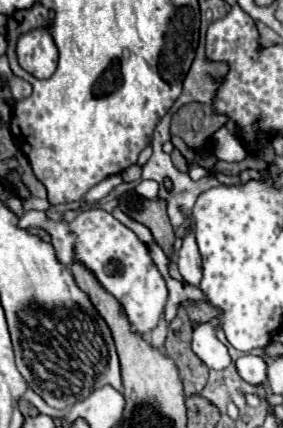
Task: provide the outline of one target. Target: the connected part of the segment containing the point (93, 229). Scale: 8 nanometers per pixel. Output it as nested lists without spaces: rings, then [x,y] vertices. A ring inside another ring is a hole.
[[[31,210],[20,218],[20,228],[30,226],[46,230],[50,234],[60,262],[84,262],[84,266],[88,266],[96,274],[100,284],[124,306],[132,322],[132,330],[148,334],[158,324],[158,318],[164,312],[168,300],[166,282],[150,258],[148,246],[110,212],[86,210],[74,222],[56,222],[48,218],[44,211]]]

